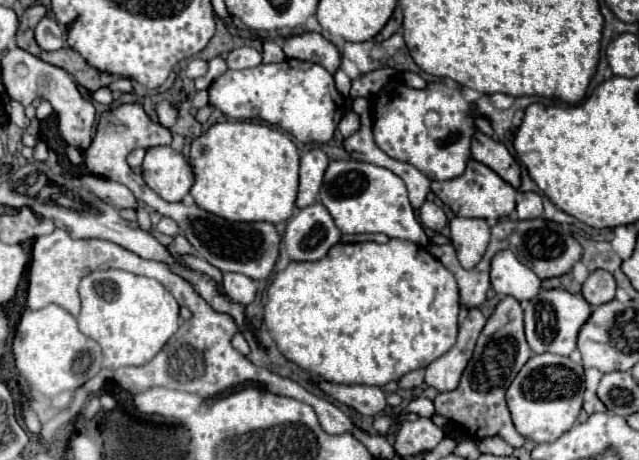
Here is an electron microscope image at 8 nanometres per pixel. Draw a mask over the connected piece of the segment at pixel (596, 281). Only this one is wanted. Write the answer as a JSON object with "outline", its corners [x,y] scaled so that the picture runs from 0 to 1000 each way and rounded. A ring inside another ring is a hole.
{"outline":[[[928,589],[922,598],[922,607],[912,615],[912,633],[909,641],[928,663],[944,663],[950,654],[959,654],[962,650],[962,628],[966,628],[966,615],[962,615],[962,602],[956,602],[956,593],[950,589]]]}

